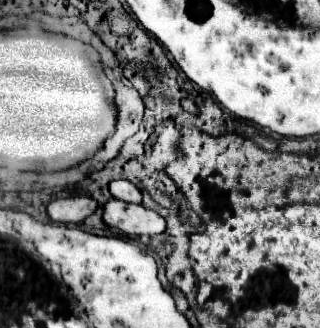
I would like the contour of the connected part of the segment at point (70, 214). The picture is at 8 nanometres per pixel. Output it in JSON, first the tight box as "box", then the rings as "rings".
{"box":[48,196,98,224],"rings":[[[72,196],[72,198],[50,202],[48,216],[52,222],[58,222],[58,224],[80,224],[90,214],[94,214],[96,208],[98,208],[98,202],[94,198]]]}

